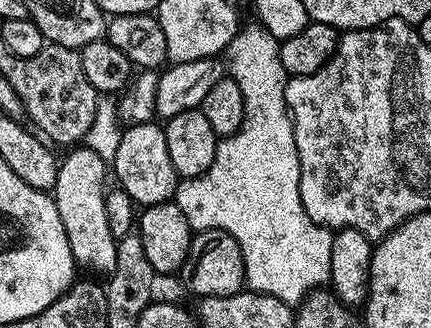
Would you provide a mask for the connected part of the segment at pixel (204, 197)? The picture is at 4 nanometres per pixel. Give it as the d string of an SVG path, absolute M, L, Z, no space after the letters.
M243 26L228 48L229 78L234 79L236 85L240 85L240 93L244 93L244 121L235 135L219 138L216 157L212 157L212 165L203 175L179 182L173 202L177 203L180 213L188 217L191 232L220 229L232 236L244 257L245 286L249 290L297 305L311 291L329 284L334 231L312 221L300 201L300 157L296 153L294 122L286 107L288 76L278 56L280 43L265 27L253 26Z

